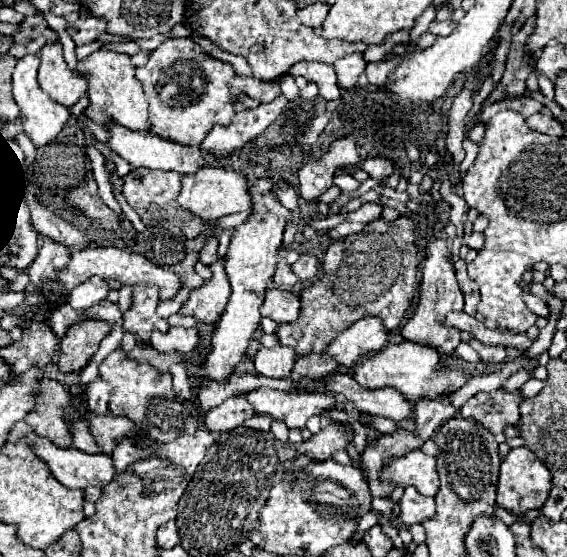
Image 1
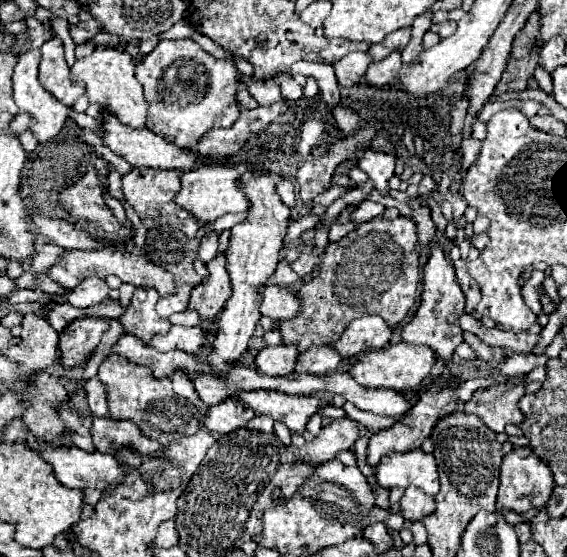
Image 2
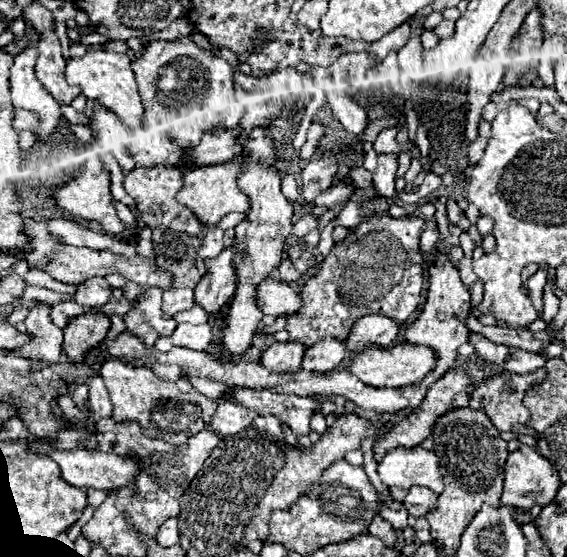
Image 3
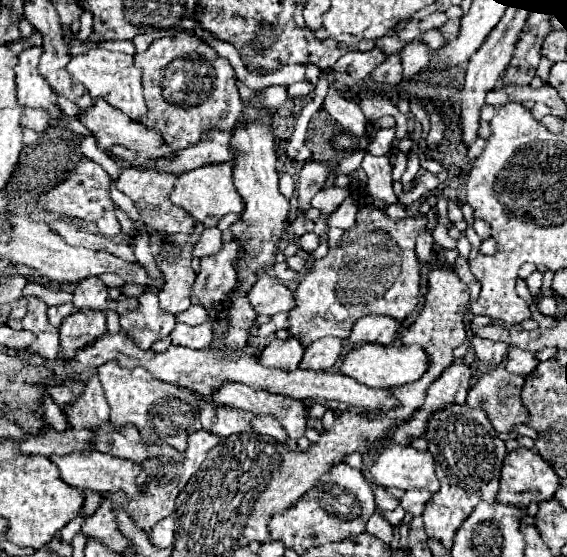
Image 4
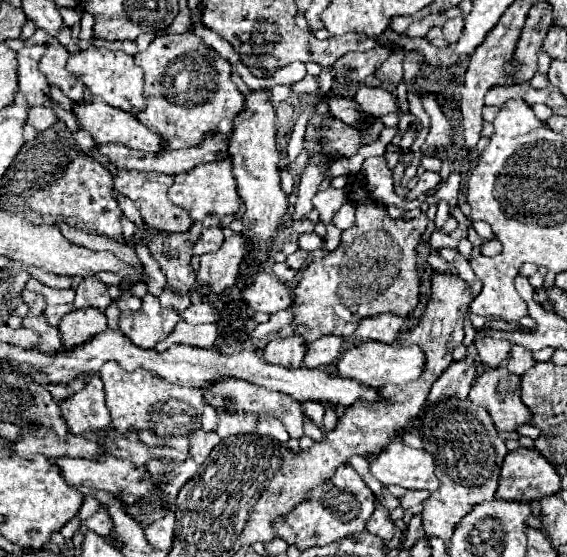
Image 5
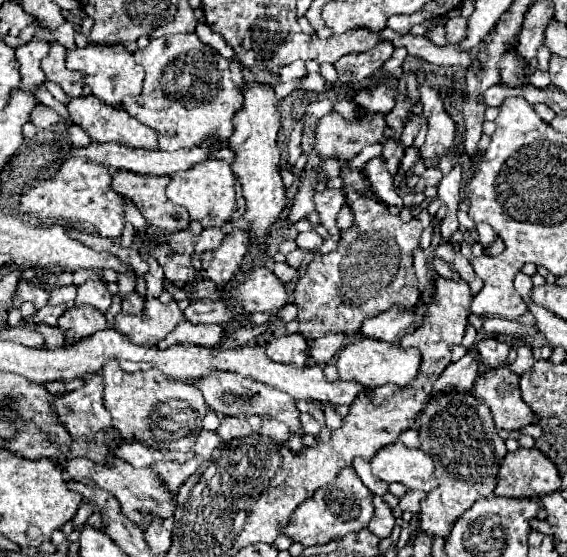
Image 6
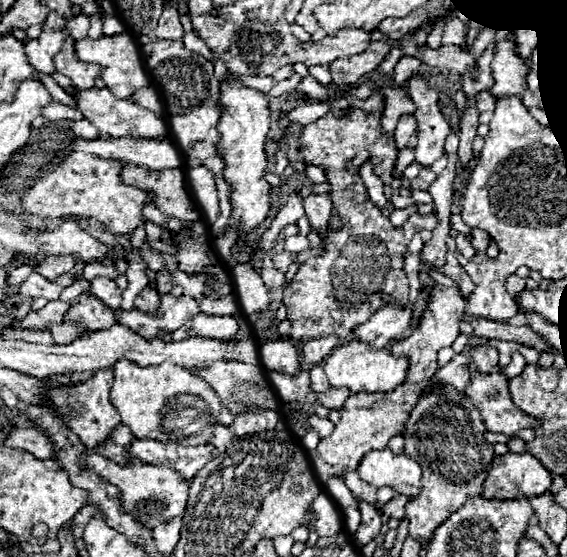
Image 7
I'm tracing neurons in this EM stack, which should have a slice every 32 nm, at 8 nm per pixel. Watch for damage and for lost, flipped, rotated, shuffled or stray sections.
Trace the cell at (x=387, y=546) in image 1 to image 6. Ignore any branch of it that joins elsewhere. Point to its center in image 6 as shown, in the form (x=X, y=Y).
(x=384, y=521)

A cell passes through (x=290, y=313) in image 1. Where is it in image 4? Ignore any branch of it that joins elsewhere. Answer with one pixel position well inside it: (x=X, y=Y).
(x=268, y=296)

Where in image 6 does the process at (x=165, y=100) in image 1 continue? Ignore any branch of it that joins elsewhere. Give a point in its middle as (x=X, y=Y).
(x=188, y=98)

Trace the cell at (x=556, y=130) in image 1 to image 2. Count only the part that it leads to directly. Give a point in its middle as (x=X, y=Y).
(x=543, y=123)

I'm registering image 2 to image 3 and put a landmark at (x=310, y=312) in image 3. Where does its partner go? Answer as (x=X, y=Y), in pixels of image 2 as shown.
(x=306, y=313)

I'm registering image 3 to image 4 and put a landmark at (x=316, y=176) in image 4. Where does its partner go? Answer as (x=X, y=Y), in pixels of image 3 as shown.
(x=320, y=175)

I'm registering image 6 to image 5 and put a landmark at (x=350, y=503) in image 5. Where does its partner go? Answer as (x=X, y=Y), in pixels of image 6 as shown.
(x=350, y=503)

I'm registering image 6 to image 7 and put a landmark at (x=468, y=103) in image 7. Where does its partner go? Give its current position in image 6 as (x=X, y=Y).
(x=474, y=100)

